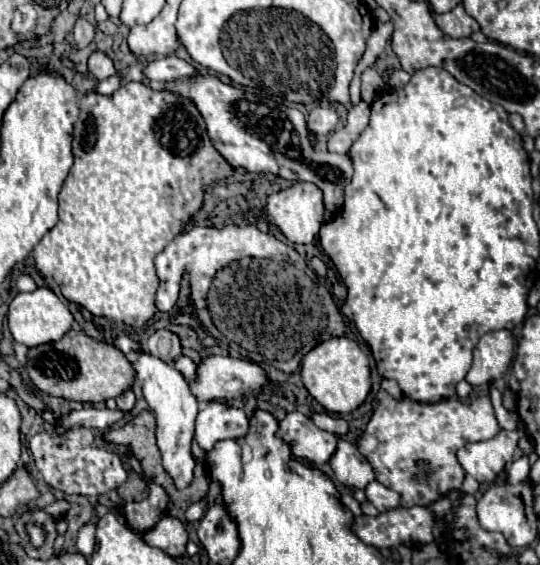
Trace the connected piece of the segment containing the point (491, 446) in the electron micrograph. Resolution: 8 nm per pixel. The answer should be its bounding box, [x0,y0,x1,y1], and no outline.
[458,427,524,484]

